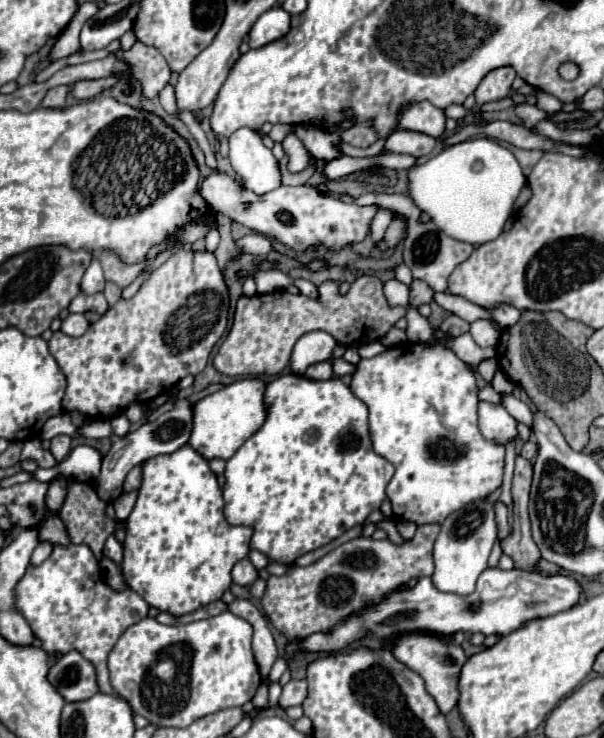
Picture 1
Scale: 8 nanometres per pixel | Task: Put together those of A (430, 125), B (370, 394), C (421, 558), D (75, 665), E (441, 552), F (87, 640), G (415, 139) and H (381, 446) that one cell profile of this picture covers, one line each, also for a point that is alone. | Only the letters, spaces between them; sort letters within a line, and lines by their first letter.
A
B H
C
D
E
F
G

